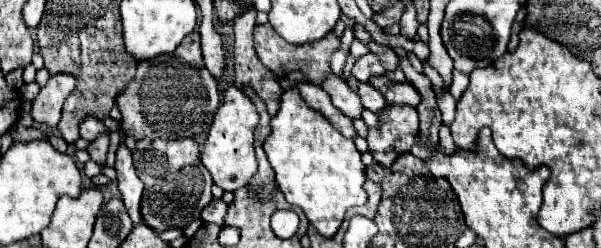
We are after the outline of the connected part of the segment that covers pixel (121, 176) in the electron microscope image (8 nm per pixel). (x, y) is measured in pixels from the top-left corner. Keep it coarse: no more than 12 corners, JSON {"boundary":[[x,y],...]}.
{"boundary":[[116,152],[118,190],[134,224],[144,224],[144,184],[132,166],[132,152]]}

